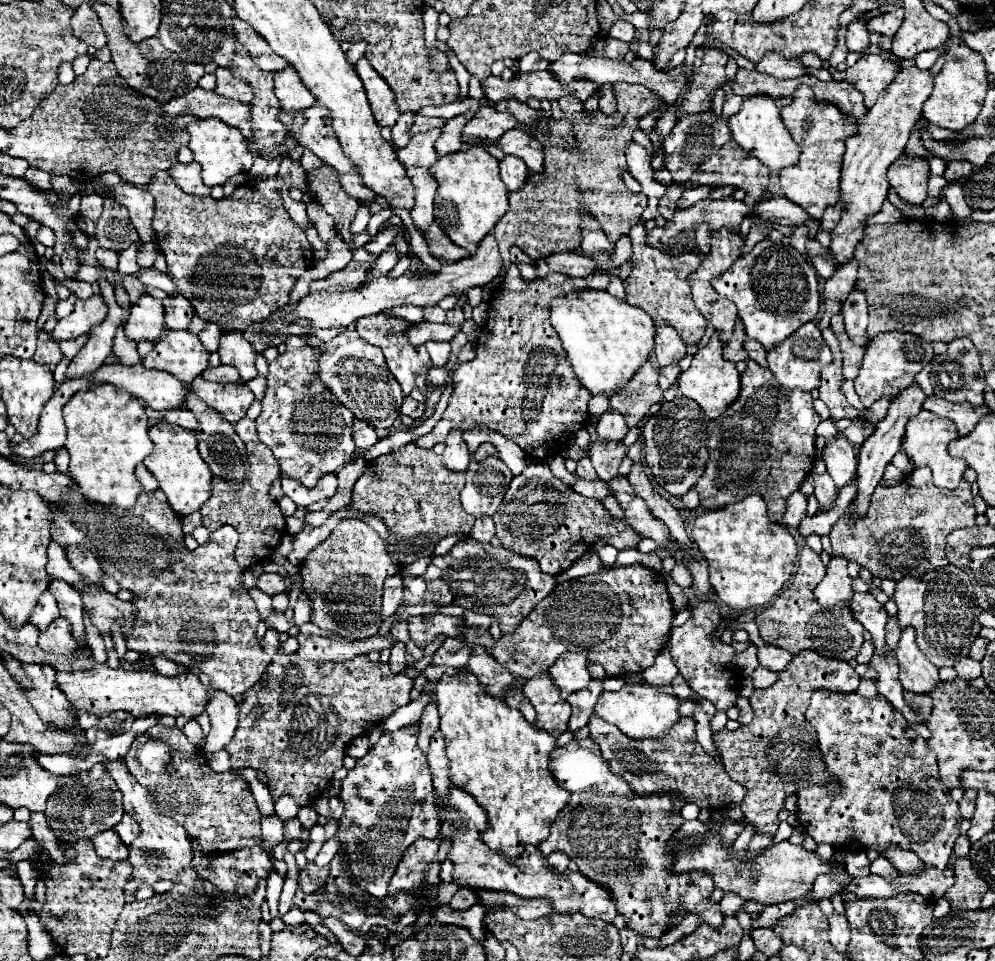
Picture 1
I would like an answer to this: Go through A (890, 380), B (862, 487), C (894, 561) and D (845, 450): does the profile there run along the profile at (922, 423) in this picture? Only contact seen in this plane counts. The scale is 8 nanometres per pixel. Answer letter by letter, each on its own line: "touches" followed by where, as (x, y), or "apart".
A: apart
B: touches (905, 428)
C: touches (934, 482)
D: apart

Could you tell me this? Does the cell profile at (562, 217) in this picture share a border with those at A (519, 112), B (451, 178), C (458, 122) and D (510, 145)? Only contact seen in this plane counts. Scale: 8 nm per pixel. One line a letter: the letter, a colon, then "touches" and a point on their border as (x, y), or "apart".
A: touches (511, 114)
B: touches (499, 220)
C: touches (464, 126)
D: touches (529, 136)

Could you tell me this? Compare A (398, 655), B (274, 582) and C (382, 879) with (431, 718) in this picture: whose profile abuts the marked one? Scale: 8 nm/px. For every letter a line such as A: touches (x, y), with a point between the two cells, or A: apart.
A: apart
B: apart
C: touches (417, 741)

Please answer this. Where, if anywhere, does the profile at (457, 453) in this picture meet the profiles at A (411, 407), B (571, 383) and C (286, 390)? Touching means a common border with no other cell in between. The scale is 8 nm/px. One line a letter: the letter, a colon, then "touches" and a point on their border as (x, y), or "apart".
A: apart
B: touches (452, 430)
C: apart

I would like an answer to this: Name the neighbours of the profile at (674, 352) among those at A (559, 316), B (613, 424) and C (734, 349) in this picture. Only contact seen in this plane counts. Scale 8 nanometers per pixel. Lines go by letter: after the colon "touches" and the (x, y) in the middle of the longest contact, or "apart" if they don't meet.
A: touches (654, 338)
B: apart
C: apart

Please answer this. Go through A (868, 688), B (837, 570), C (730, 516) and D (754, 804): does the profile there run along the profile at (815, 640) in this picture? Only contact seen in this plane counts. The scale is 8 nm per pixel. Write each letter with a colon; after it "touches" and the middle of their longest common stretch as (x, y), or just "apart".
A: apart
B: touches (819, 602)
C: touches (796, 562)
D: touches (821, 655)

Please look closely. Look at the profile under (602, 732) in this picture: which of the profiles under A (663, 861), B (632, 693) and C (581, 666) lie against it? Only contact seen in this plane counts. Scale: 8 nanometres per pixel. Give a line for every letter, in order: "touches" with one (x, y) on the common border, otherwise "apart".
A: touches (627, 783)
B: touches (617, 727)
C: apart

